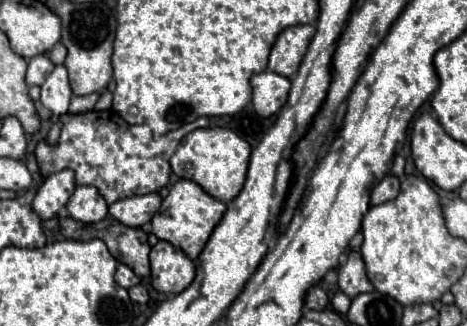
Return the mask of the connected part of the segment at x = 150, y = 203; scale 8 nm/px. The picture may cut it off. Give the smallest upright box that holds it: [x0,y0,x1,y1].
[109,193,161,227]

